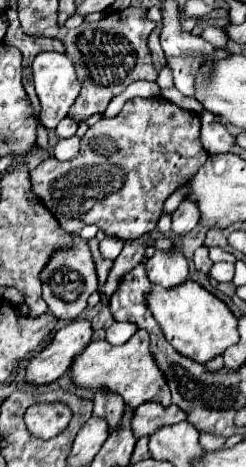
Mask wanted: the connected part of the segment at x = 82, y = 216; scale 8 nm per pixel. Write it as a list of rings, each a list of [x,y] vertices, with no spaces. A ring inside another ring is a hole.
[[[162,96],[130,98],[118,116],[102,118],[88,128],[80,140],[80,152],[76,158],[60,162],[50,156],[30,172],[30,180],[36,196],[44,200],[66,232],[78,234],[84,226],[96,224],[108,236],[128,240],[156,228],[166,198],[178,186],[186,184],[206,162],[206,158],[208,152],[200,142],[200,116],[196,112],[182,110]]]

